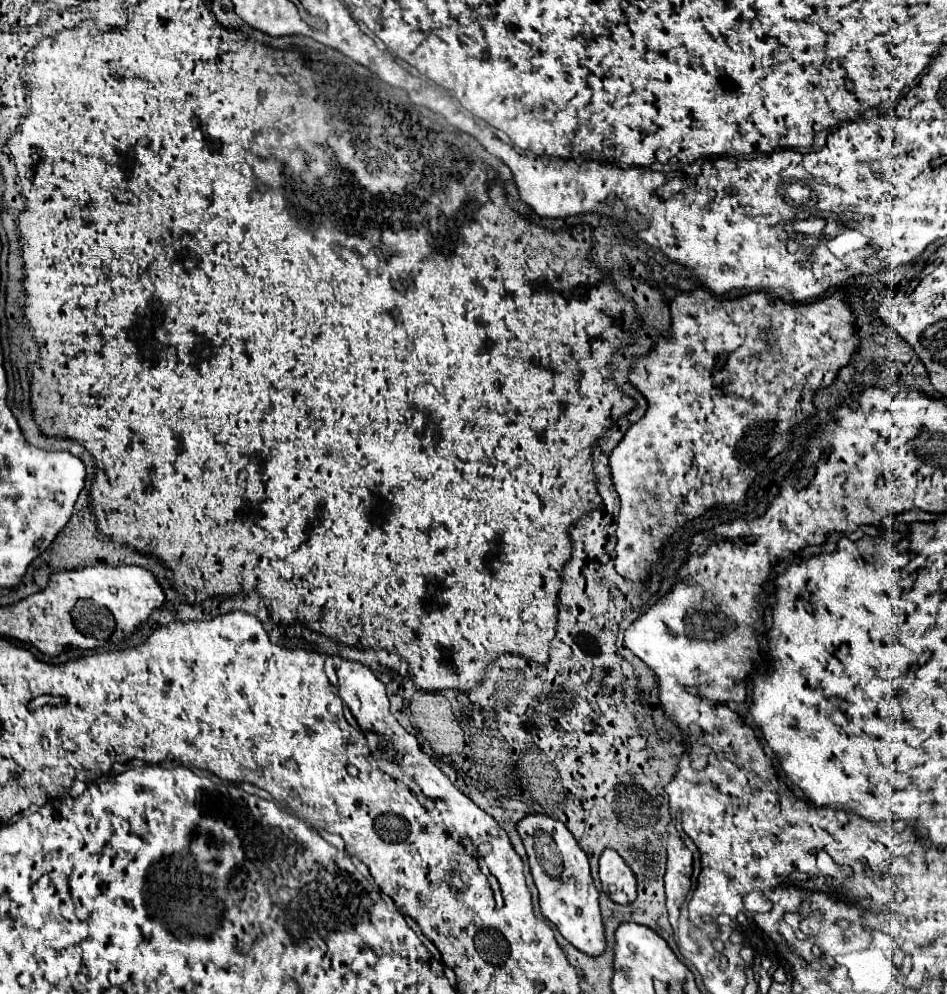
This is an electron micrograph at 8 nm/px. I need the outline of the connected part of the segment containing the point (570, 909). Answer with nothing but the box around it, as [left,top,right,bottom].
[516,814,604,956]

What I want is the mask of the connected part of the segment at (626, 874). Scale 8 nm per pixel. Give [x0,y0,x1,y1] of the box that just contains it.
[600,848,636,904]

